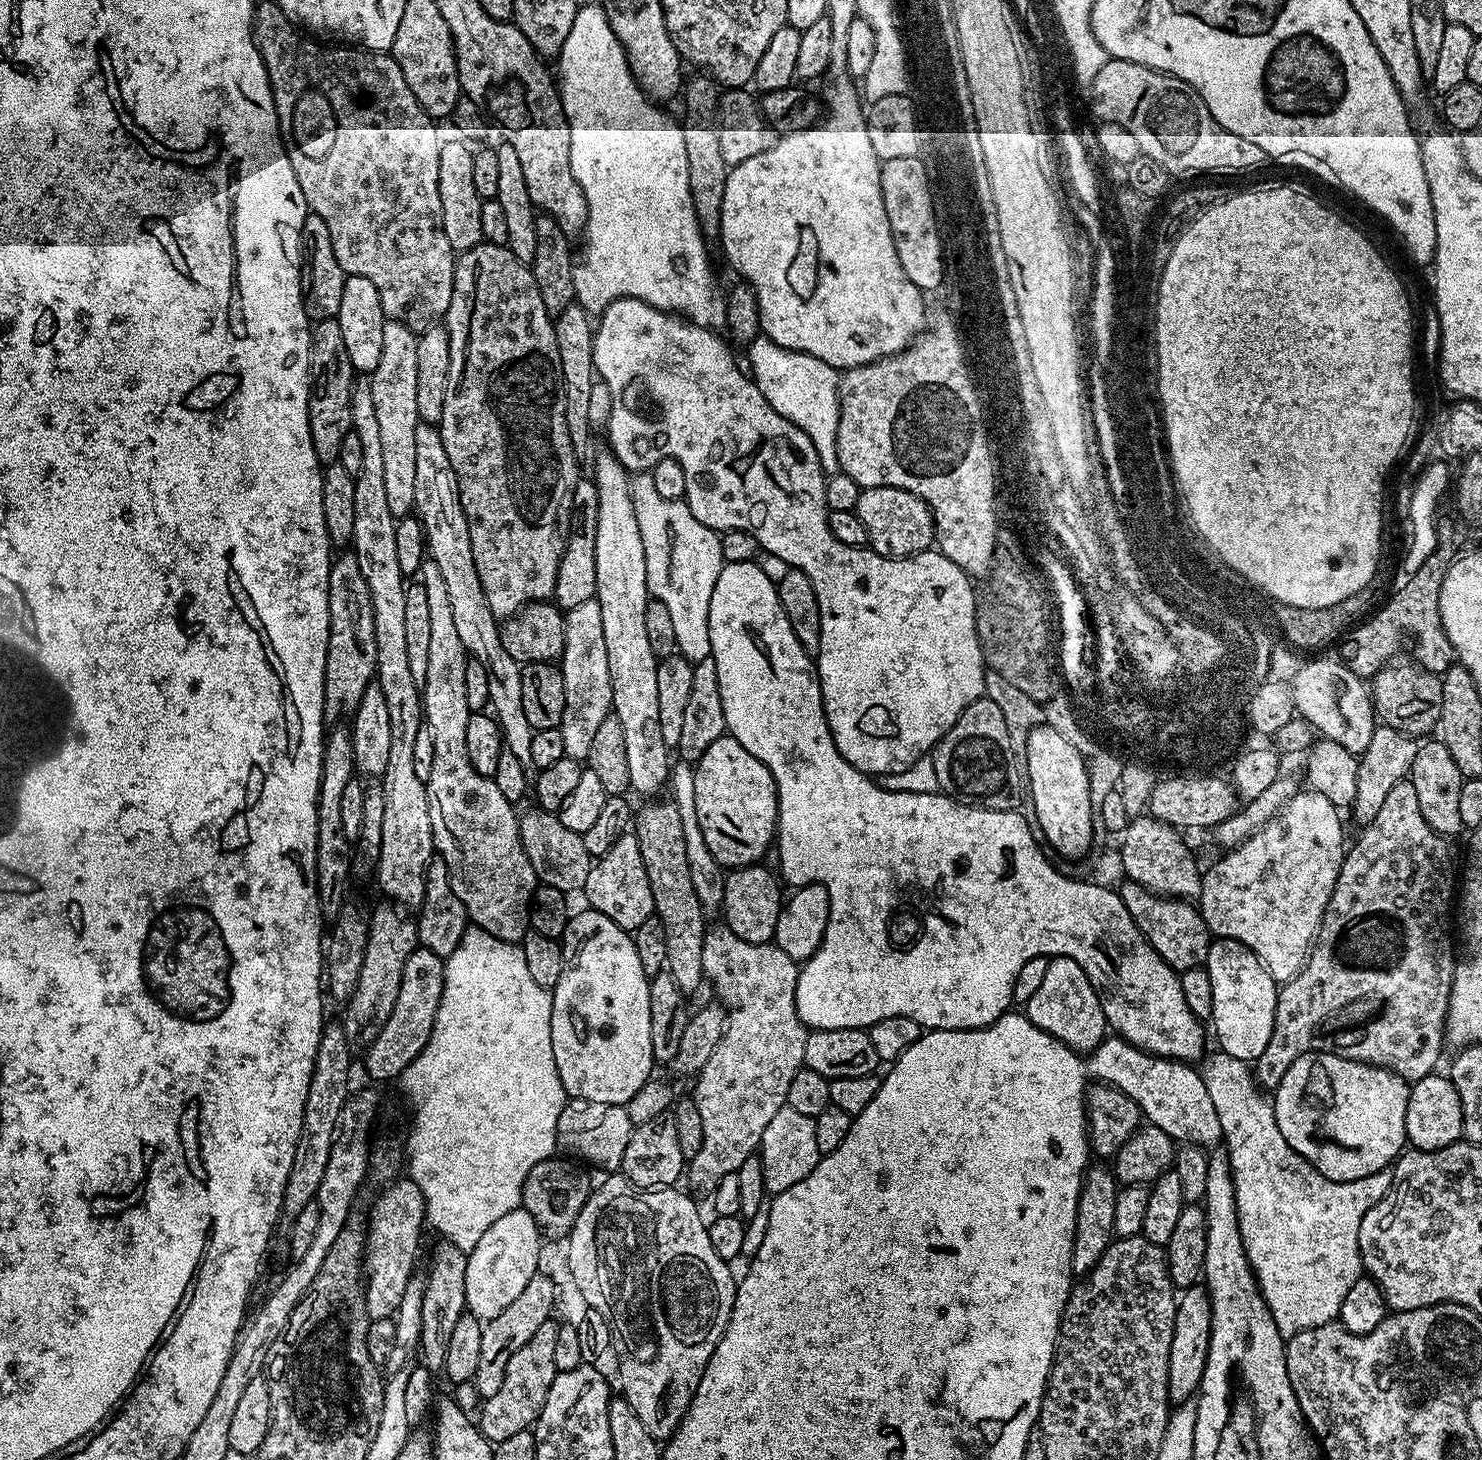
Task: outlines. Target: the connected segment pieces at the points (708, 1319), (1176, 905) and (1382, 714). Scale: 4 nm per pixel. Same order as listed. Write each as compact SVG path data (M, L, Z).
M612 1174L600 1184L600 1189L593 1191L587 1202L582 1206L578 1218L574 1222L572 1231L567 1237L568 1244L568 1268L572 1271L572 1280L576 1283L576 1288L580 1291L580 1296L585 1300L587 1307L594 1311L600 1311L608 1321L609 1334L611 1336L611 1347L616 1352L616 1364L620 1367L620 1388L622 1398L638 1414L638 1419L642 1421L642 1426L656 1439L657 1442L667 1442L676 1428L682 1422L686 1410L692 1405L694 1394L698 1390L698 1382L710 1362L710 1354L718 1346L722 1334L728 1325L728 1319L734 1306L736 1297L737 1281L732 1280L732 1272L729 1261L718 1258L718 1254L710 1246L706 1220L700 1217L700 1212L696 1209L696 1204L684 1192L679 1192L679 1187L665 1186L663 1188L637 1188L622 1174Z
M1131 882L1119 885L1118 891L1126 910L1130 910L1130 918L1134 918L1146 942L1150 942L1150 946L1154 946L1154 950L1158 950L1160 957L1176 972L1199 968L1205 963L1214 937L1195 903L1184 898L1157 896L1155 892Z
M1393 662L1370 680L1372 702L1379 723L1413 738L1424 738L1437 727L1442 714L1442 682L1440 676L1428 672L1415 662Z

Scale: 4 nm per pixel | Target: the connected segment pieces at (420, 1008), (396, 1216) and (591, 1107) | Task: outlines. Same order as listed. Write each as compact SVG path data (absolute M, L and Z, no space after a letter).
M416 947L406 958L406 970L402 970L402 986L398 986L398 1002L394 1002L394 1010L390 1010L390 1018L386 1018L386 1026L374 1038L374 1042L363 1053L364 1068L372 1080L395 1081L422 1054L426 1042L430 1038L430 1030L434 1030L434 1018L438 1014L438 1002L442 998L444 985L445 957L434 954L434 950Z
M397 1178L381 1192L384 1193L372 1204L372 1220L370 1216L366 1228L364 1297L369 1321L395 1317L406 1284L416 1268L416 1247L420 1244L420 1231L426 1228L422 1190L418 1190L411 1178Z
M571 1097L565 1101L556 1127L556 1147L573 1159L586 1160L590 1165L612 1174L619 1171L622 1155L625 1153L634 1127L625 1105L590 1102L589 1099Z

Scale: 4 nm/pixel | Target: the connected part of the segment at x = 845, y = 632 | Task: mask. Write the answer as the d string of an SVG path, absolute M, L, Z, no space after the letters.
M629 296L610 302L610 306L606 306L606 310L599 313L598 323L594 328L594 372L599 379L600 376L604 379L604 384L608 387L608 396L612 399L612 405L608 408L607 447L628 470L651 469L652 465L661 459L662 453L664 456L673 456L682 466L682 474L686 474L684 499L688 501L694 518L698 518L702 526L710 526L721 534L731 530L746 531L754 536L765 553L777 555L789 568L802 570L802 574L810 578L814 594L818 594L820 611L820 693L824 699L824 713L832 731L834 746L838 746L838 754L842 754L842 758L850 762L850 766L854 766L860 772L867 772L873 778L898 774L907 770L909 766L914 766L914 762L918 762L920 756L929 755L935 749L936 743L950 730L950 726L958 722L962 710L966 710L966 706L985 695L986 665L984 652L980 649L980 636L976 632L975 599L973 591L970 590L969 578L962 568L950 562L950 558L946 558L938 550L920 552L909 559L892 559L879 556L869 547L855 548L846 546L846 542L838 542L828 525L828 512L824 502L826 473L820 466L814 442L810 442L808 435L797 424L771 408L758 390L756 381L743 367L740 369L736 365L729 341L723 335L715 336L712 330L703 324L685 322L679 315L663 312L644 300L635 300Z

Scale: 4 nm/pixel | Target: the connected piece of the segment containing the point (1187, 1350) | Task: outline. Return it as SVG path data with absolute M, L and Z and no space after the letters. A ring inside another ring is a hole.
M1197 1282L1179 1293L1174 1314L1174 1338L1170 1338L1170 1366L1168 1367L1168 1398L1173 1405L1187 1404L1200 1391L1202 1374L1206 1370L1206 1358L1210 1350L1212 1329L1212 1304L1208 1301L1208 1290Z

